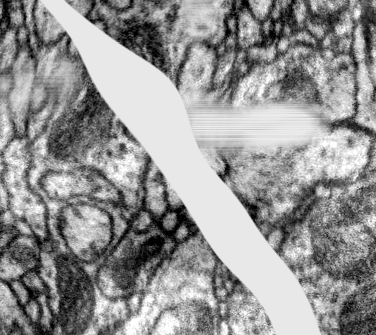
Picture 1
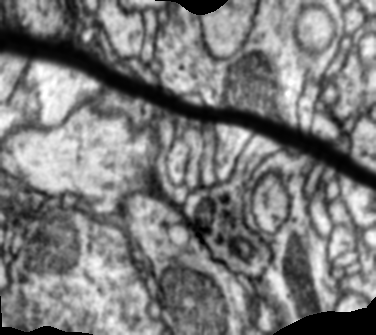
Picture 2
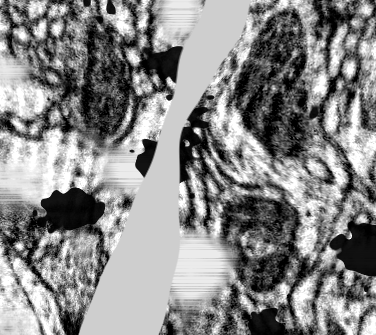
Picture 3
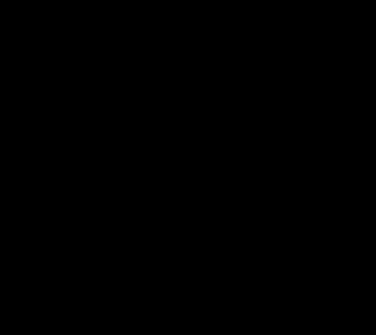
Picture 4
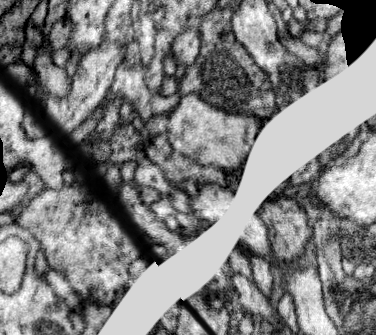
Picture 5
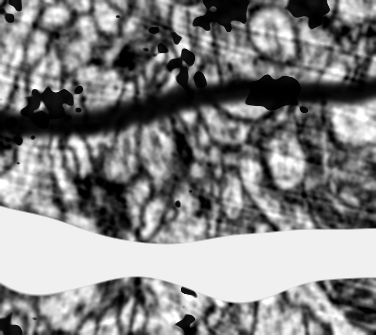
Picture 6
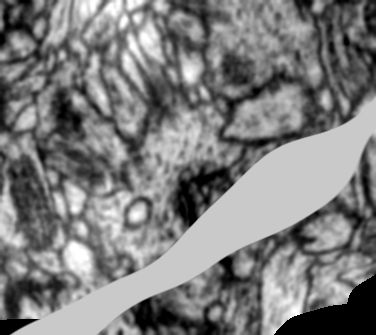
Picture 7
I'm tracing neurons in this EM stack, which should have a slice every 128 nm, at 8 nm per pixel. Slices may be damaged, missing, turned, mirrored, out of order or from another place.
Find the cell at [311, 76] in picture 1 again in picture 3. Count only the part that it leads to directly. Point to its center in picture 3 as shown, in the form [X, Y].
[14, 90]

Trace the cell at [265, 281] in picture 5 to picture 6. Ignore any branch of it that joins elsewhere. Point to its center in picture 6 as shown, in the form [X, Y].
[231, 200]

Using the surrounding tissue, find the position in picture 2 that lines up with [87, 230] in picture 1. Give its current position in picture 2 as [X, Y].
[269, 198]

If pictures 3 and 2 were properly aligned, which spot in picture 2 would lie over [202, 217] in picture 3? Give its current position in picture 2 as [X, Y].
[185, 198]

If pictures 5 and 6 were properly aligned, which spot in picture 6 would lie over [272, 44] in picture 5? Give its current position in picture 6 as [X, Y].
[299, 60]

